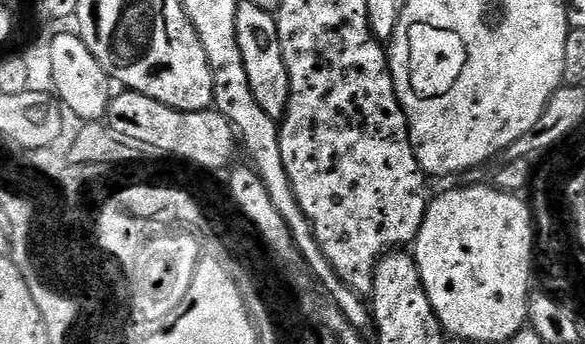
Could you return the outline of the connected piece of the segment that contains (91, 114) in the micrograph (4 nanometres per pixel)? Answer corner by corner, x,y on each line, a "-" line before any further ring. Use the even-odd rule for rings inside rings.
76,32
57,34
53,43
49,42
47,47
50,72
54,78
53,90
62,107
70,115
81,118
82,123
102,121
108,115
115,90
109,73
101,67
99,60
95,60
95,56
91,56
81,35

